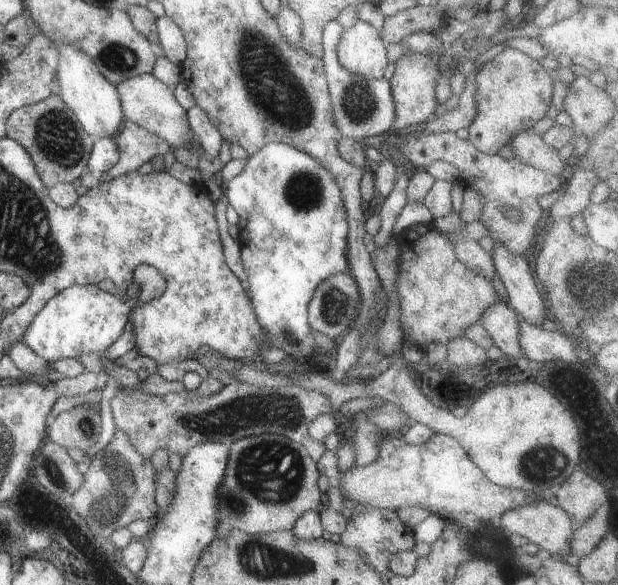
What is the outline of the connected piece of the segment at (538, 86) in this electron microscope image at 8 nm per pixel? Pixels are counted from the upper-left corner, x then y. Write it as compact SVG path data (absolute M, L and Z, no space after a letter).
M505 46L495 58L485 62L474 77L479 113L467 128L469 141L481 153L496 155L516 134L533 127L547 116L546 111L552 102L553 83L552 73L546 71L538 61L519 50Z

